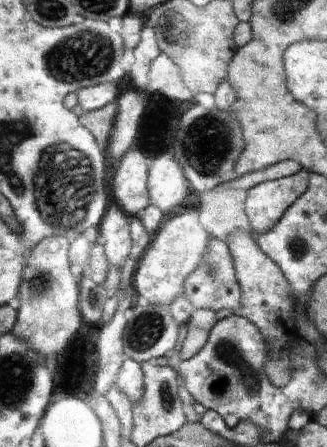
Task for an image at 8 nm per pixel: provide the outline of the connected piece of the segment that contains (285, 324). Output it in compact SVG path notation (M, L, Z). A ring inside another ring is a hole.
M235 228L226 237L227 246L233 256L236 277L240 284L240 306L232 312L233 315L247 318L259 328L261 336L265 338L269 346L267 362L263 368L271 384L277 388L283 388L291 380L293 370L295 370L293 342L304 340L297 326L303 318L308 319L306 300L301 302L295 298L286 276L283 276L279 266L269 256L261 252L252 234L250 229Z

